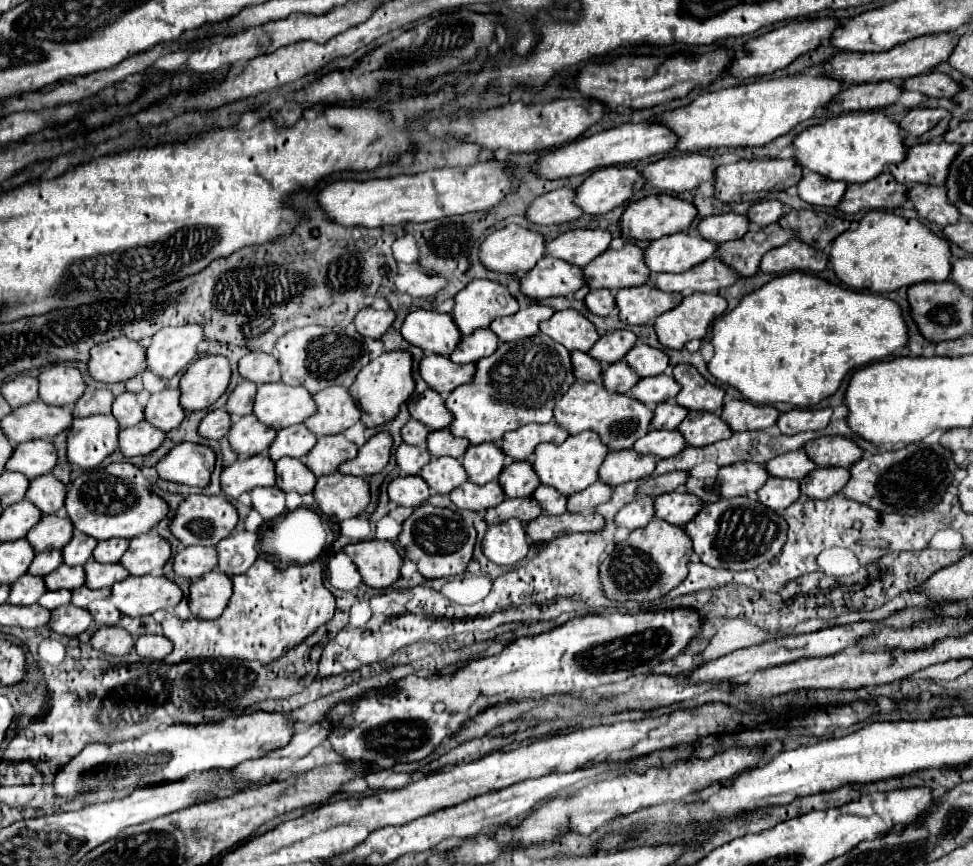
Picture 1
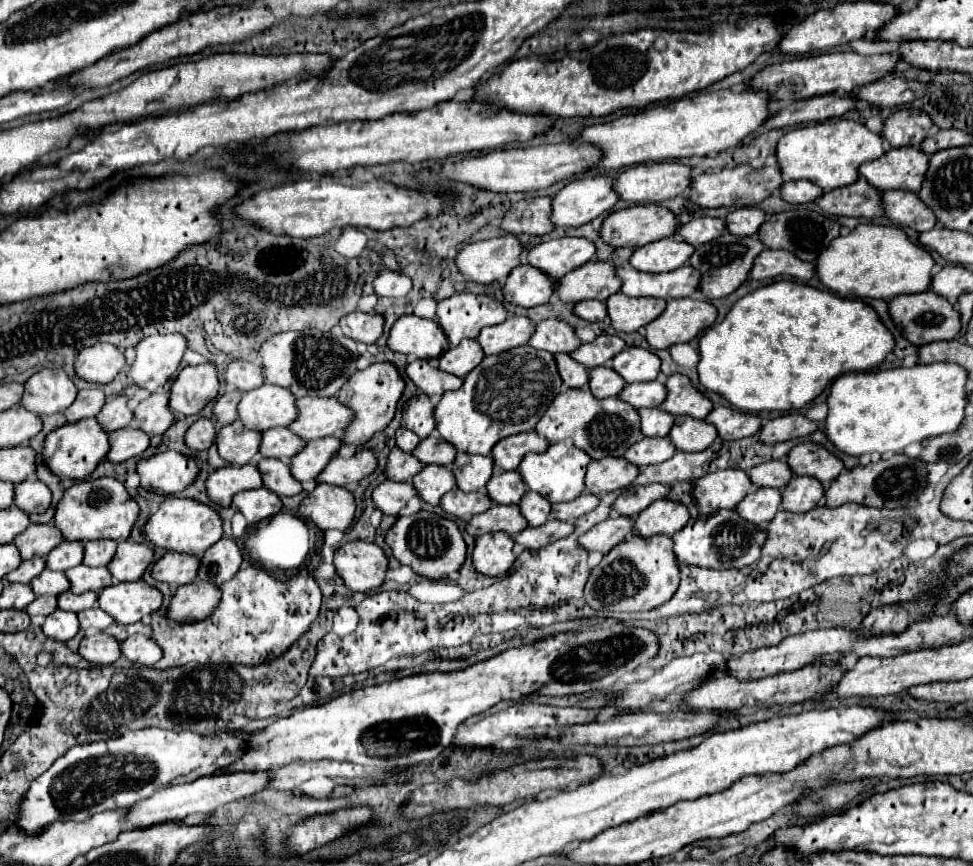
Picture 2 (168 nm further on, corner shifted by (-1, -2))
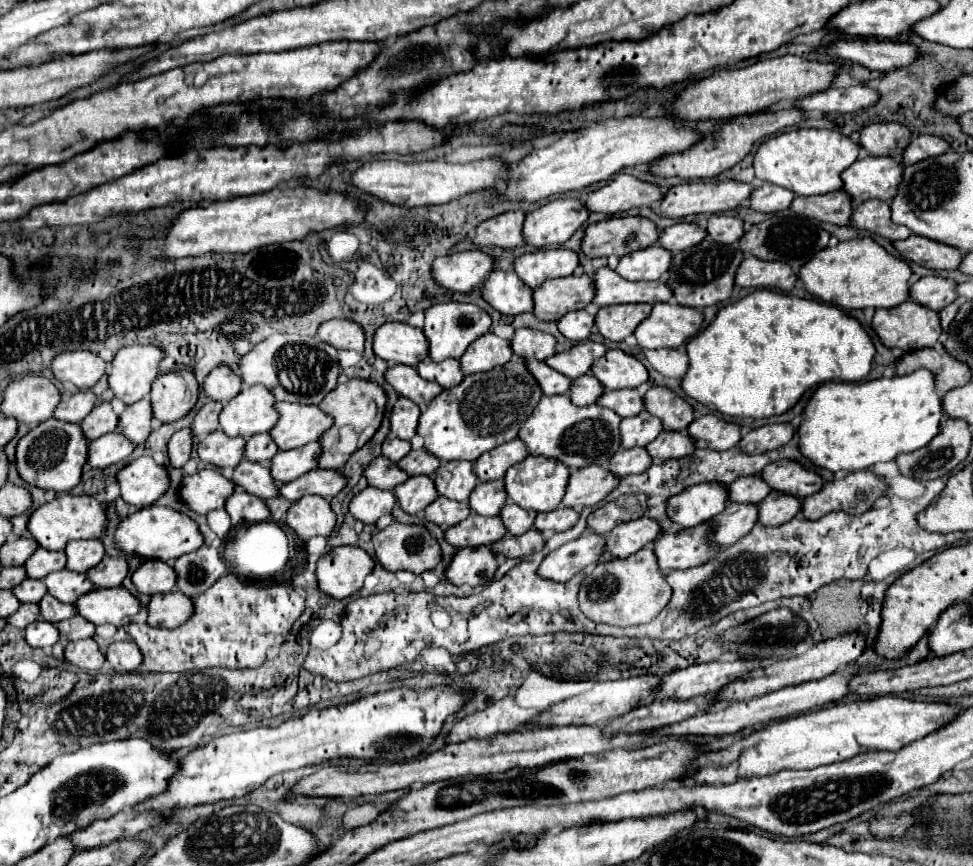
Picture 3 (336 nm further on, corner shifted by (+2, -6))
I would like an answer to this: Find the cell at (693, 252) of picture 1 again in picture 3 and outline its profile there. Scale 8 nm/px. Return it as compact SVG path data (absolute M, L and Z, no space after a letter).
M658 244L622 256L616 272L628 280L658 280L664 272L668 272L672 264L672 254Z

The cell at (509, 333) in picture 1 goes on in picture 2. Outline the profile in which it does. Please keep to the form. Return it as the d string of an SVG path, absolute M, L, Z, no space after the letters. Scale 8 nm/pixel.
M509 316L503 324L483 328L483 332L477 336L479 346L485 356L507 352L511 348L523 346L531 332L535 330L535 324L525 316Z

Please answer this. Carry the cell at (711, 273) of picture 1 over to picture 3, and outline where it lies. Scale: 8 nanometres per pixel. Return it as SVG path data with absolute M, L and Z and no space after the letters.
M608 266L600 268L594 274L596 296L594 302L600 306L610 304L670 302L672 288L668 288L666 280L654 282L632 282L624 280L618 272L610 270Z

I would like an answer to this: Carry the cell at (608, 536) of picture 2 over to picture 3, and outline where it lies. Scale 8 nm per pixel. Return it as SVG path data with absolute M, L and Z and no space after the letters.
M586 530L580 538L550 552L540 564L538 572L544 578L566 582L574 574L582 572L586 566L596 564L596 556L600 556L600 548L604 548L604 536L596 536L596 532Z

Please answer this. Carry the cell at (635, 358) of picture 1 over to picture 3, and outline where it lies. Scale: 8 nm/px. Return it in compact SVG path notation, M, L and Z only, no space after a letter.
M608 350L606 356L592 364L592 374L604 384L606 390L638 388L650 378L646 366L622 350Z

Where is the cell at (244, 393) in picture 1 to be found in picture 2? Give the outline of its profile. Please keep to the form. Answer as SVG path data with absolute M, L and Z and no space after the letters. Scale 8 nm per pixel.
M225 392L213 406L213 416L215 416L215 422L219 426L225 426L225 424L231 424L233 420L237 420L235 416L235 404L241 400L241 392Z

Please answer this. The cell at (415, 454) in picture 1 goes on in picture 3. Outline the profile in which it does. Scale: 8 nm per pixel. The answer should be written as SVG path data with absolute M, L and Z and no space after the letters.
M380 456L376 458L364 472L364 476L368 478L368 484L374 488L382 488L382 490L394 490L398 484L402 484L404 480L408 480L408 474L404 470L400 470L394 462L390 462L388 458Z

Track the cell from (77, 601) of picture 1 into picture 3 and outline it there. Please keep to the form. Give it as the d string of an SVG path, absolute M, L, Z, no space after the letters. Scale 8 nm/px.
M44 596L40 600L40 612L44 616L44 620L48 622L60 622L64 618L70 618L76 614L76 606L74 604L64 604L60 600L56 600L54 596Z

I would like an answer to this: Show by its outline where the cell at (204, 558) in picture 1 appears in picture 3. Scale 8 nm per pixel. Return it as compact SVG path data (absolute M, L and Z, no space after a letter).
M146 560L134 574L132 582L142 594L170 592L176 586L176 570L162 560Z

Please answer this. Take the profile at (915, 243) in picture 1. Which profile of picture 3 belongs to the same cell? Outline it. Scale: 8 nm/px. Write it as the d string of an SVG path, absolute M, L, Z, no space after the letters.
M868 236L840 242L834 248L824 248L800 268L800 278L812 296L844 310L892 308L906 302L910 276L912 268L908 262L892 256Z

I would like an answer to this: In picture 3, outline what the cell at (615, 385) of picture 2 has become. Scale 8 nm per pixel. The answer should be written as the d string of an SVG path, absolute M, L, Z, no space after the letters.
M586 374L580 376L576 380L572 380L572 388L570 388L570 400L578 406L588 406L592 402L598 400L598 396L604 394L602 384L596 380L596 376Z

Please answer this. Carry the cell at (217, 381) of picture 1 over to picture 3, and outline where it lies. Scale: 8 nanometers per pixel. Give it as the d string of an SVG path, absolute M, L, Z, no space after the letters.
M184 368L156 378L150 394L154 418L162 422L176 422L196 406L200 390L194 372Z

